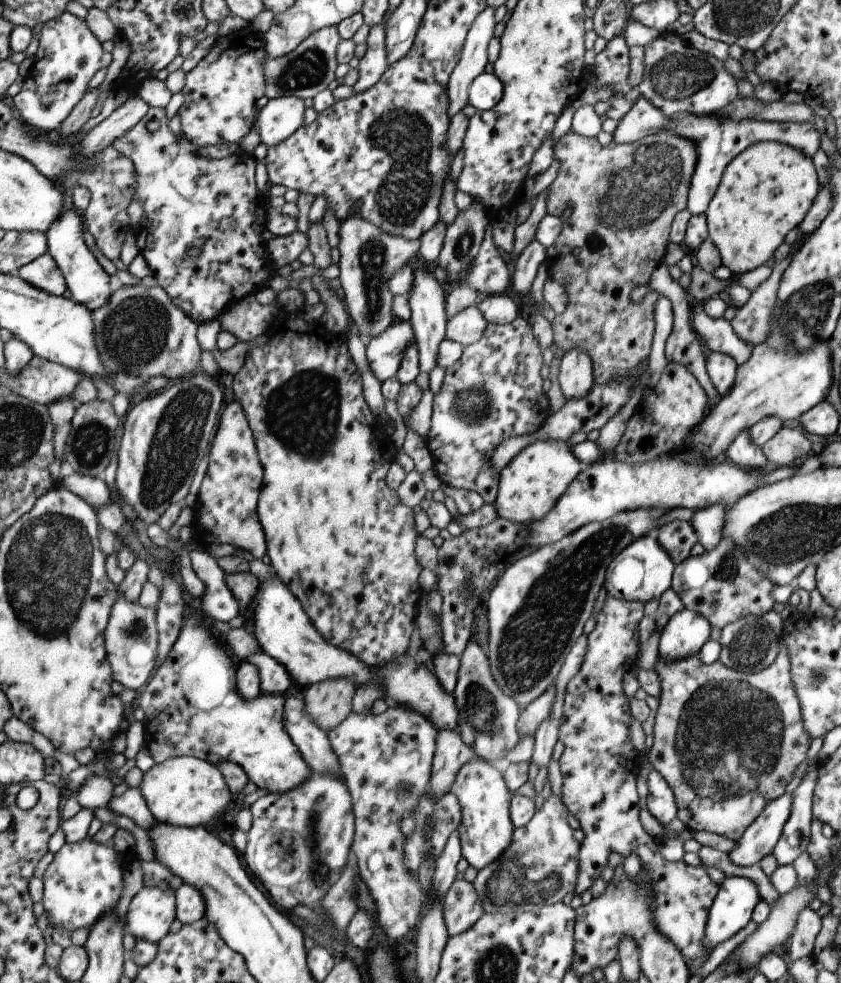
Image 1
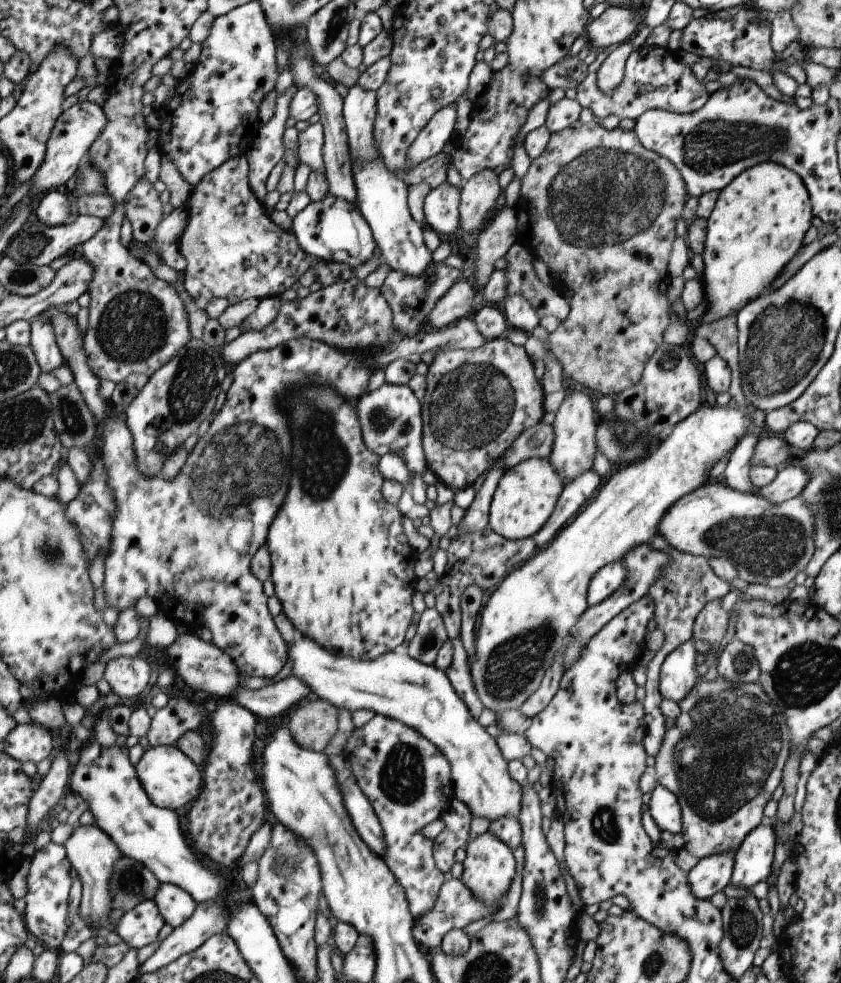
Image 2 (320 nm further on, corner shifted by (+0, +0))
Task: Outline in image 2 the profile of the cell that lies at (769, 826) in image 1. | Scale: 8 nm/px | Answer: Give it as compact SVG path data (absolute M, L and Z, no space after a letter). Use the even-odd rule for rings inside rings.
M734 852L703 857L686 872L690 893L696 899L709 900L712 894L721 892L727 886L734 863L733 855Z

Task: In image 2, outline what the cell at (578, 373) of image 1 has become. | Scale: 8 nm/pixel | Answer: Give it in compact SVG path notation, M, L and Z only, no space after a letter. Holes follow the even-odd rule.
M577 386L570 388L570 392L565 394L565 398L554 413L552 445L546 458L556 471L557 476L562 480L563 486L576 476L591 469L596 451L594 434L597 419L588 395L580 392Z

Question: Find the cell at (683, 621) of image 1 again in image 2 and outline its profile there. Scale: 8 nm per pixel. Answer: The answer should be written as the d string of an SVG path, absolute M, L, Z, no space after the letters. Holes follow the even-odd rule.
M691 638L689 641L681 643L663 659L658 674L658 691L661 699L678 703L686 698L691 688L695 686L695 681L700 680L695 667L697 663L701 662L701 659L693 648L693 641Z

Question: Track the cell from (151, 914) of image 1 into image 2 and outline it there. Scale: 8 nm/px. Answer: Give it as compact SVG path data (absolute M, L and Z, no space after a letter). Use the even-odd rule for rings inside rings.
M149 899L126 911L118 920L115 931L131 948L139 951L157 940L165 923L158 904Z

